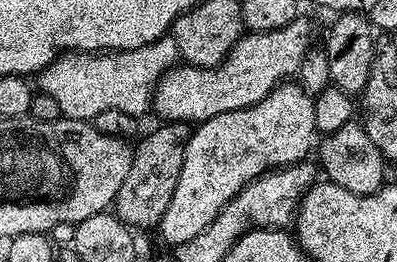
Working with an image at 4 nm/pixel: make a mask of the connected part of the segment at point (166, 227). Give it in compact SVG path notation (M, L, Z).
M286 82L281 85L267 98L255 102L255 106L235 110L227 114L219 114L210 120L203 120L192 129L189 137L189 145L183 158L183 170L179 174L179 186L175 194L171 194L171 206L163 214L159 231L161 240L170 246L186 244L195 238L223 210L223 206L243 186L247 186L256 178L263 176L266 172L272 172L279 168L287 168L291 164L302 163L309 151L314 151L319 140L316 126L314 97L310 96L300 83Z

